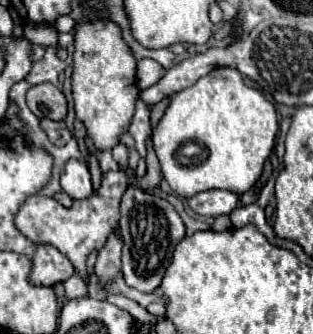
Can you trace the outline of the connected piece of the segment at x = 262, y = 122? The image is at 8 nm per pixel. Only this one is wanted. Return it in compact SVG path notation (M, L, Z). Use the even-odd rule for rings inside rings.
M214 68L208 76L200 78L192 88L176 92L170 98L166 112L154 130L152 142L154 142L156 156L160 160L162 174L178 196L190 198L210 188L244 194L260 178L264 160L274 148L276 132L278 132L278 116L272 102L268 102L258 88L246 86L242 80L242 74L236 68ZM184 144L196 144L198 156L182 154L180 146Z

